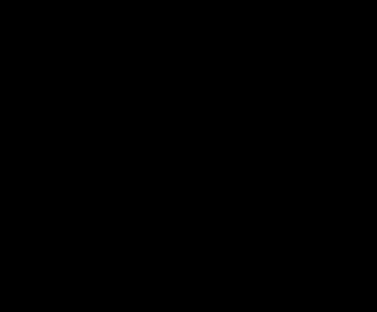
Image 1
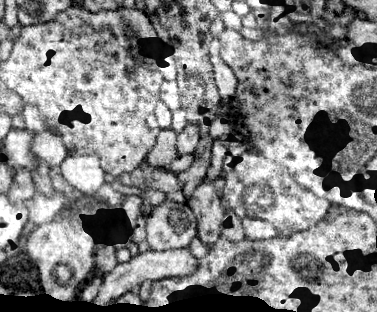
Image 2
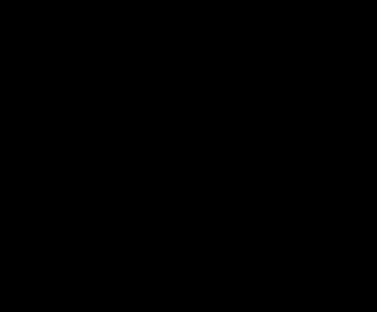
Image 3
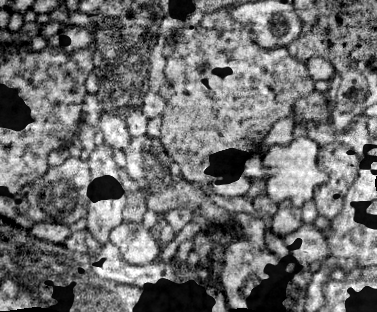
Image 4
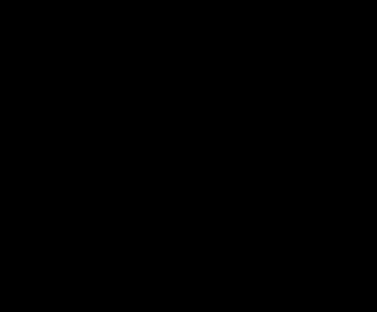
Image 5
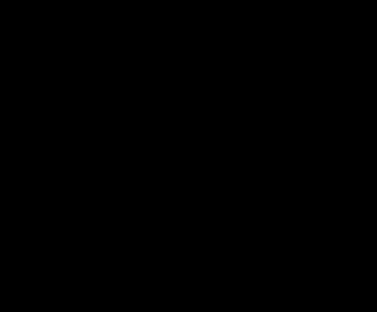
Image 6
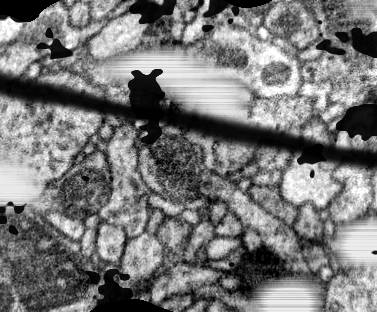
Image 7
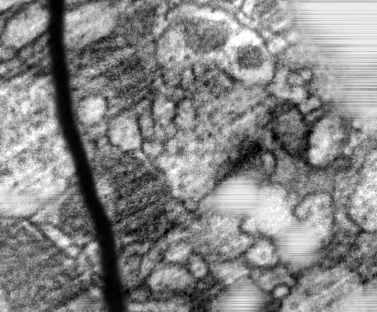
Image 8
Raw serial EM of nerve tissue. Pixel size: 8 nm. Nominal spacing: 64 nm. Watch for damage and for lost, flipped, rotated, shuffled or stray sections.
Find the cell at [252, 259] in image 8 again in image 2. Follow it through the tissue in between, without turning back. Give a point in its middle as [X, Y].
[22, 189]

